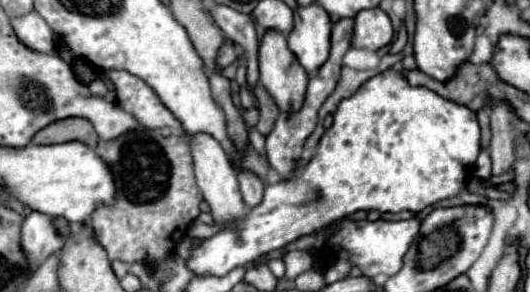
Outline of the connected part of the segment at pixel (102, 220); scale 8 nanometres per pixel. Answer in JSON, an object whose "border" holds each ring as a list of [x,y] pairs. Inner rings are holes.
{"border":[[[132,129],[112,141],[100,141],[96,147],[96,153],[108,163],[114,183],[116,183],[116,203],[114,205],[98,205],[90,217],[90,225],[94,227],[96,239],[102,243],[102,247],[108,251],[110,261],[144,261],[154,263],[166,259],[170,255],[170,247],[176,247],[182,239],[186,227],[198,217],[200,201],[204,199],[198,191],[190,149],[186,147],[184,139],[178,139],[178,135],[170,135],[170,139],[156,131],[156,129]],[[134,199],[156,199],[146,203],[134,203]]]}

